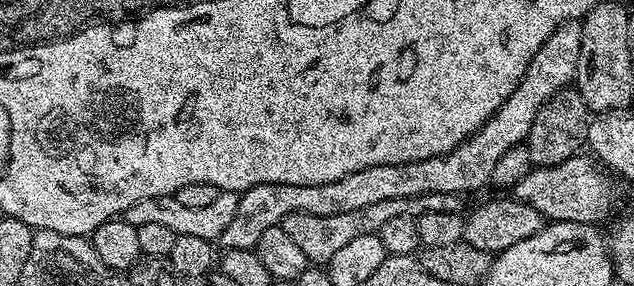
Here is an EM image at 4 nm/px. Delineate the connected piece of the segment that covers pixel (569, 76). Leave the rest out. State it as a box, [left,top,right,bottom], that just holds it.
[219,21,583,251]

